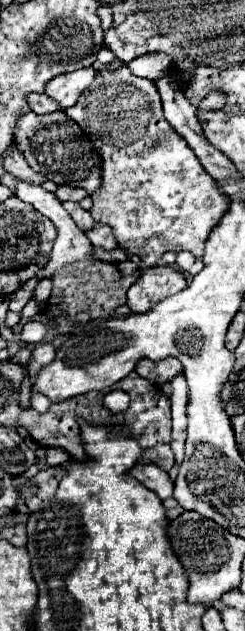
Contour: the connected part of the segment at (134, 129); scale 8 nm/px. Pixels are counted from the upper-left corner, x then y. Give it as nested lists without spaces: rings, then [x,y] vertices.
[[[123,64],[121,68],[115,68],[115,70],[109,70],[109,68],[103,68],[97,72],[95,76],[95,82],[79,96],[79,102],[65,112],[71,120],[75,120],[83,132],[87,132],[89,140],[93,142],[95,150],[101,154],[101,186],[99,190],[91,196],[93,198],[93,208],[91,208],[91,216],[95,218],[95,222],[101,220],[101,224],[109,224],[113,228],[113,234],[117,238],[117,244],[127,250],[127,254],[133,254],[133,256],[139,256],[147,266],[157,266],[157,262],[161,259],[165,252],[175,252],[186,250],[195,254],[197,258],[203,256],[203,244],[205,240],[209,238],[209,230],[215,228],[215,224],[221,220],[221,216],[227,212],[229,208],[229,200],[225,194],[219,192],[219,186],[217,182],[203,170],[203,166],[199,166],[199,158],[195,158],[195,154],[191,154],[191,148],[187,146],[187,142],[183,142],[183,138],[179,138],[179,134],[175,134],[175,130],[171,130],[171,124],[163,118],[163,110],[161,110],[161,98],[159,98],[159,92],[155,88],[155,84],[147,78],[139,78],[139,76],[133,76],[131,70]]]

